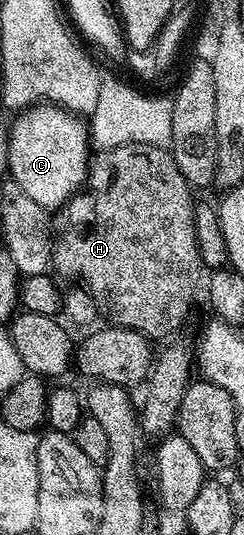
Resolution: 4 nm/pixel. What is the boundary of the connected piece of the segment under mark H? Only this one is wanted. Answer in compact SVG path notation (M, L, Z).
M123 144L122 146L118 146L117 148L105 148L103 150L97 151L95 155L91 157L90 163L88 165L88 178L83 188L80 189L79 192L76 193L75 196L72 197L71 200L68 201L66 205L66 213L68 212L68 216L64 216L59 221L58 219L55 221L54 228L54 268L57 268L58 271L61 272L64 276L77 276L79 283L83 285L83 287L87 288L89 295L94 298L94 302L96 303L97 308L100 309L101 317L110 319L109 321L115 322L119 327L129 328L130 330L134 330L135 332L141 332L142 335L151 338L153 341L160 340L163 341L165 338L163 336L168 336L171 332L176 332L180 328L180 323L183 322L184 319L188 316L188 307L192 304L192 291L196 288L196 275L199 272L202 272L202 265L200 262L200 255L198 254L198 244L196 242L196 235L194 234L194 199L192 200L192 195L194 195L193 189L186 182L186 178L182 178L182 170L178 170L178 166L174 162L174 158L172 157L171 151L167 147L161 146L159 144Z

